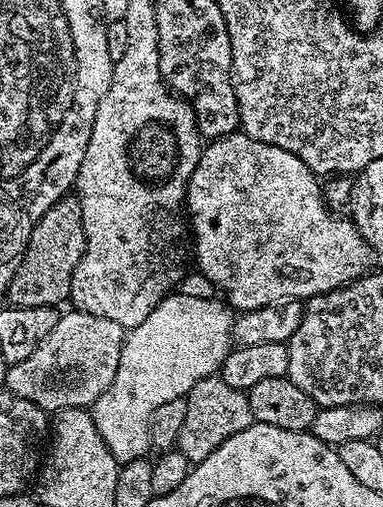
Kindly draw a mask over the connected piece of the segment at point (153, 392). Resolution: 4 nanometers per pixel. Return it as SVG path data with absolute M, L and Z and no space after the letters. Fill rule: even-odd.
M172 293L159 302L153 313L141 321L141 325L126 332L121 361L117 361L117 377L113 377L113 385L109 385L109 389L105 389L105 393L101 393L101 397L97 397L97 401L89 408L93 425L97 425L97 433L101 433L101 441L109 445L109 453L113 453L120 465L148 458L152 450L149 417L153 417L153 409L166 405L168 401L184 398L191 392L193 385L197 385L197 381L212 378L222 368L233 346L232 322L232 308L222 298L185 297Z

